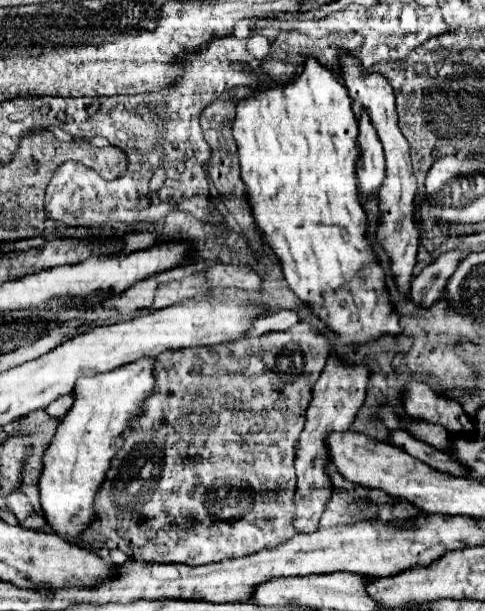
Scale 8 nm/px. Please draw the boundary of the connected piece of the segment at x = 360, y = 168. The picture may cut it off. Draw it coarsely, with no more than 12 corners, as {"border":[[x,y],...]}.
{"border":[[366,110],[360,116],[356,176],[362,194],[378,192],[384,152]]}

